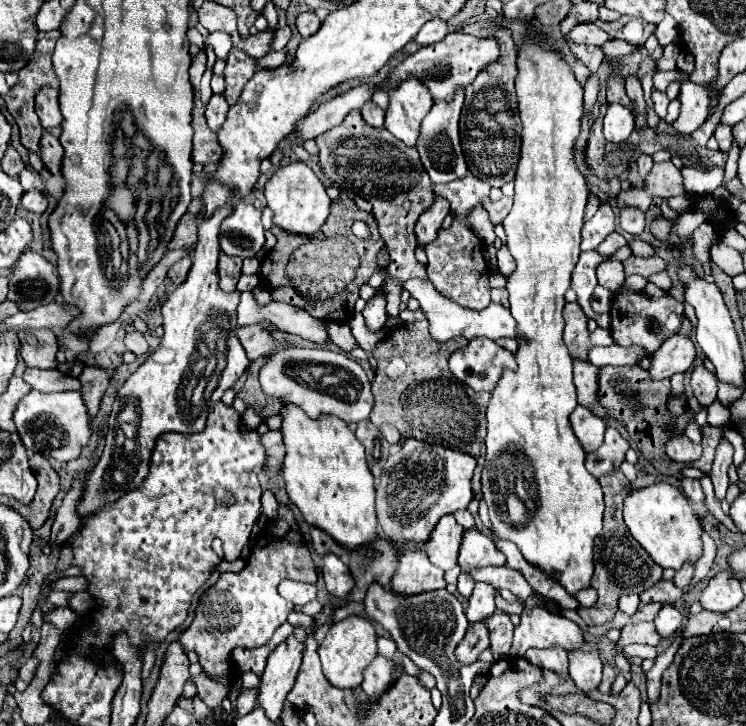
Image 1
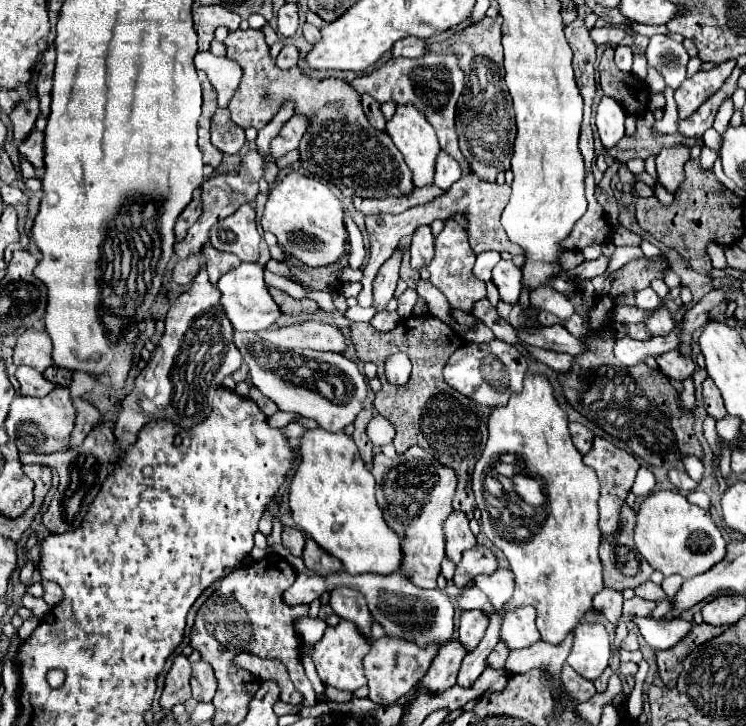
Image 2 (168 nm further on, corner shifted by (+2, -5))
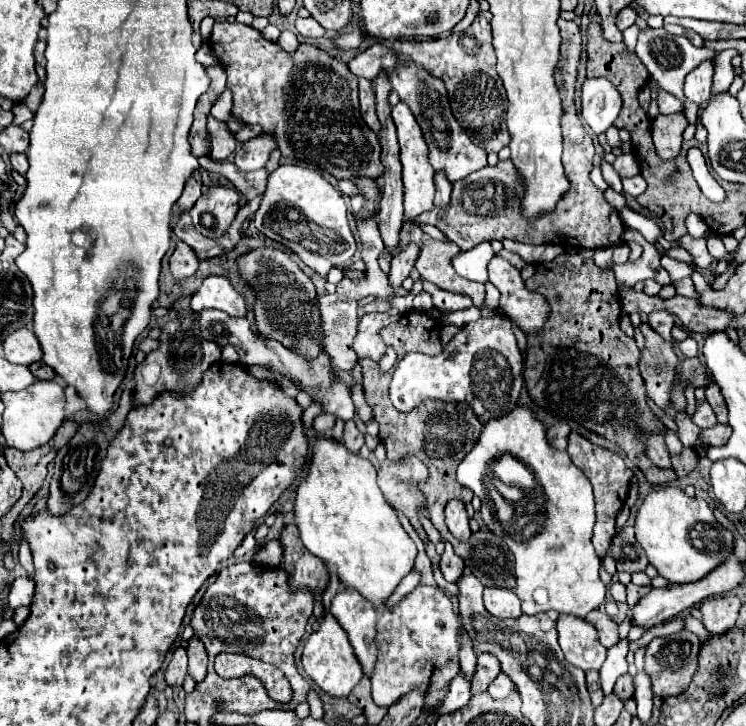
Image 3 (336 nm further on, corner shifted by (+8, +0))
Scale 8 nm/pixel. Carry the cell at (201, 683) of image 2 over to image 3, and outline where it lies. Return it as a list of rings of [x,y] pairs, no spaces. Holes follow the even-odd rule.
[[[193,636],[187,644],[187,656],[189,656],[189,676],[195,682],[201,682],[207,676],[207,652],[203,644]]]

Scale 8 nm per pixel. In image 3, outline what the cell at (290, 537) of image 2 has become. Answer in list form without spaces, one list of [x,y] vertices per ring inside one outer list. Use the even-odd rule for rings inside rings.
[[[269,540],[265,544],[265,548],[257,554],[257,564],[261,566],[279,566],[281,564],[281,556],[283,556],[283,548],[281,548],[281,540]]]

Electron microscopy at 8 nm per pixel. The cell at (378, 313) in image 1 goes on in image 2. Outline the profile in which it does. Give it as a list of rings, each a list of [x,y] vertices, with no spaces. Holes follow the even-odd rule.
[[[395,249],[391,259],[379,269],[375,281],[373,281],[373,293],[375,293],[375,309],[383,311],[385,305],[389,303],[389,299],[393,297],[393,291],[397,287],[397,279],[399,279],[399,267],[401,267],[401,259],[403,253],[401,249]]]

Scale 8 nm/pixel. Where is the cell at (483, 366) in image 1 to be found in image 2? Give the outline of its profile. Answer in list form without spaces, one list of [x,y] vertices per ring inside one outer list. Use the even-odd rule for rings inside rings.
[[[495,337],[487,343],[467,343],[459,347],[447,359],[443,367],[443,379],[449,387],[469,397],[471,401],[493,409],[499,405],[507,405],[509,397],[513,393],[519,393],[519,389],[523,387],[525,371],[527,371],[527,357],[523,355],[523,351]]]

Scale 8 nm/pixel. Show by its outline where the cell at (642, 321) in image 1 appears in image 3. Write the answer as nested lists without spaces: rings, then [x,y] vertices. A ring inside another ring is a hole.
[[[651,312],[649,314],[649,326],[659,336],[663,336],[663,340],[671,342],[671,328],[675,326],[675,322],[673,322],[673,316],[669,312]]]

